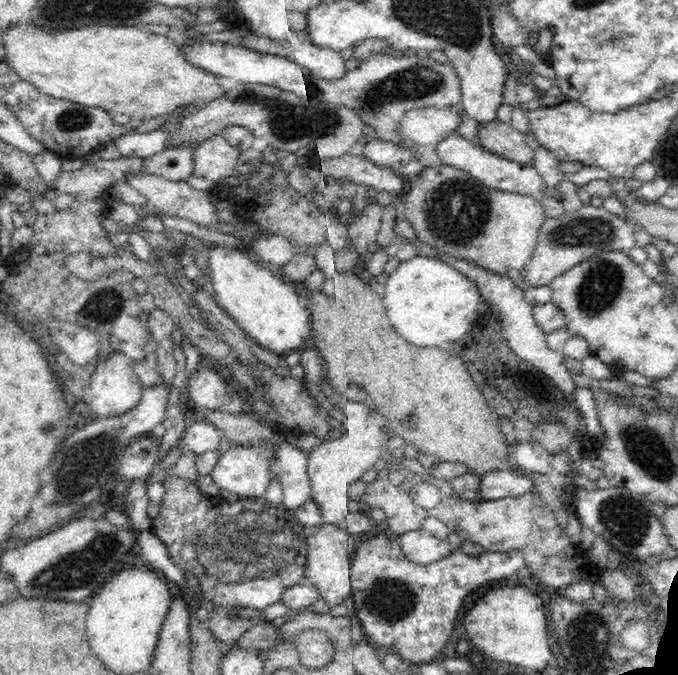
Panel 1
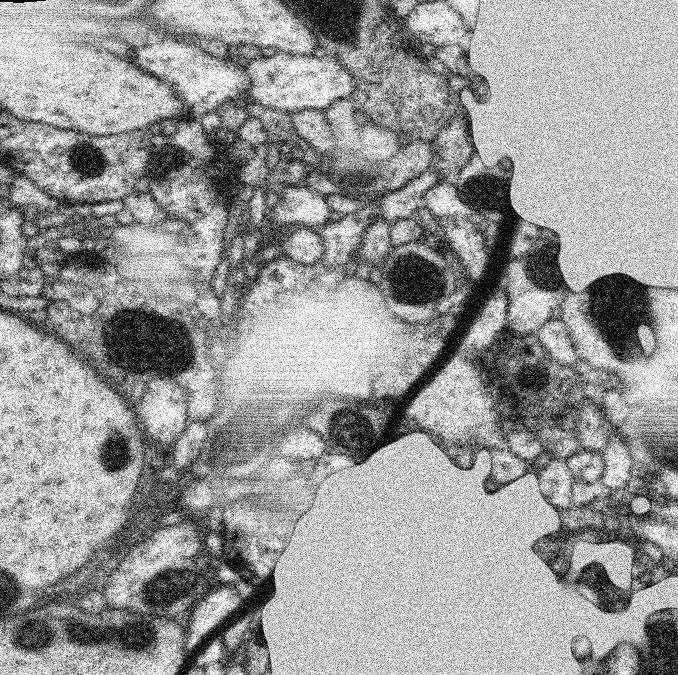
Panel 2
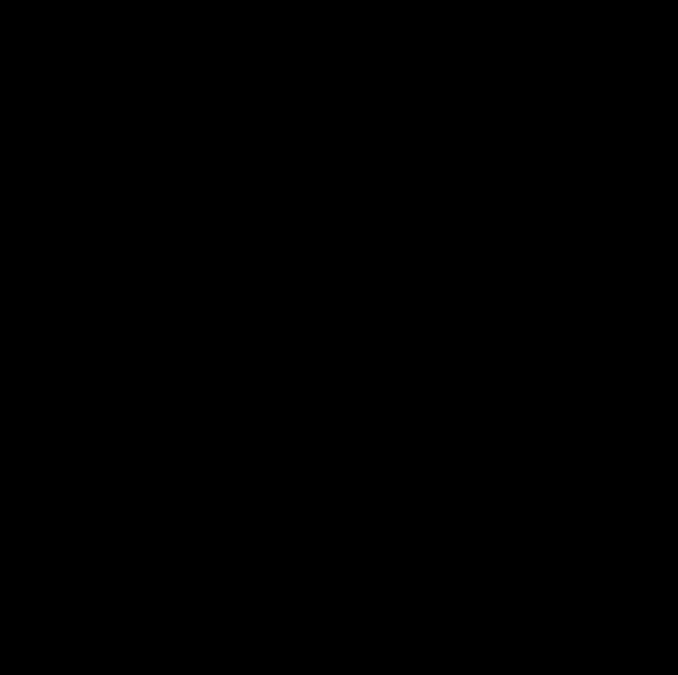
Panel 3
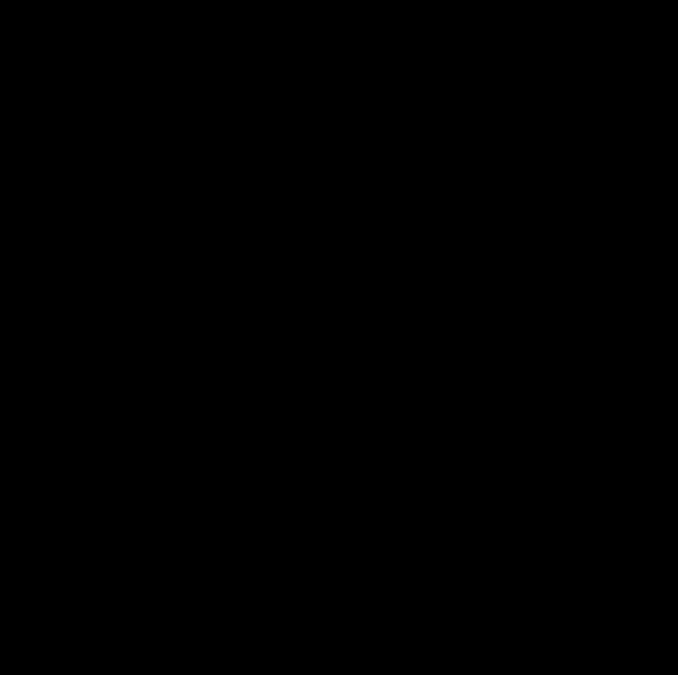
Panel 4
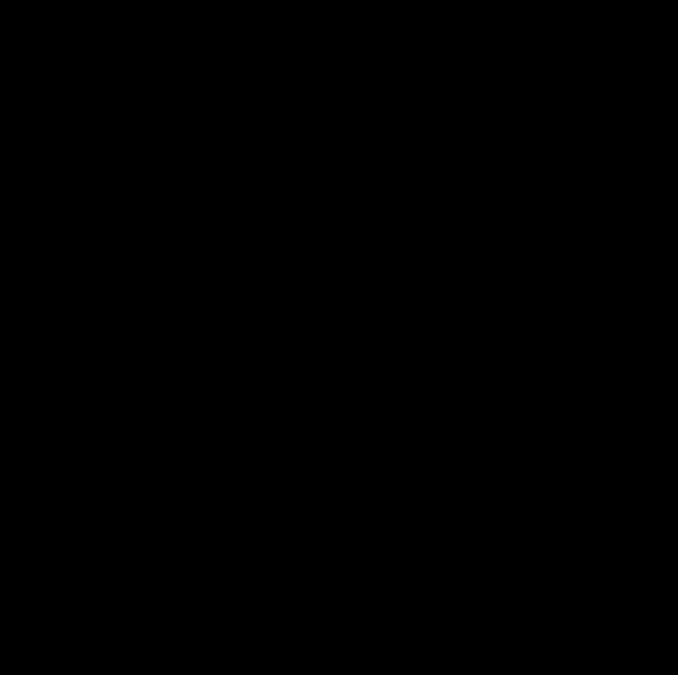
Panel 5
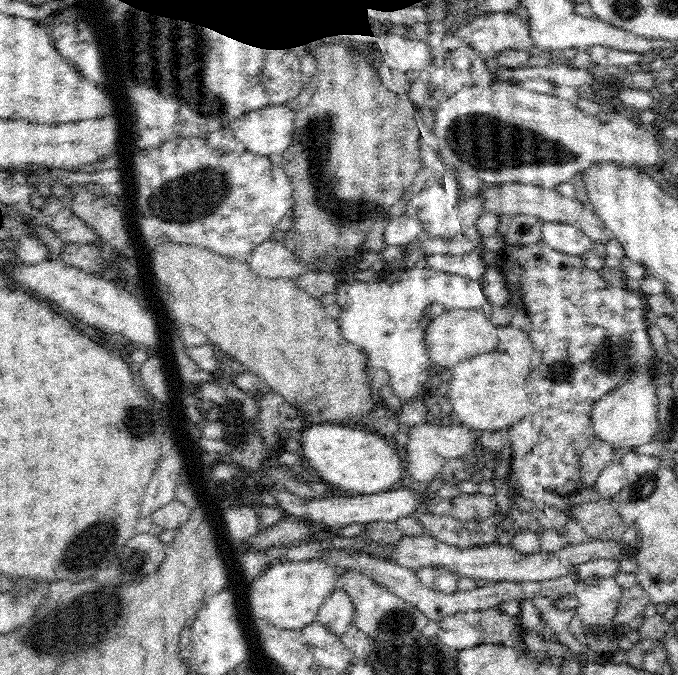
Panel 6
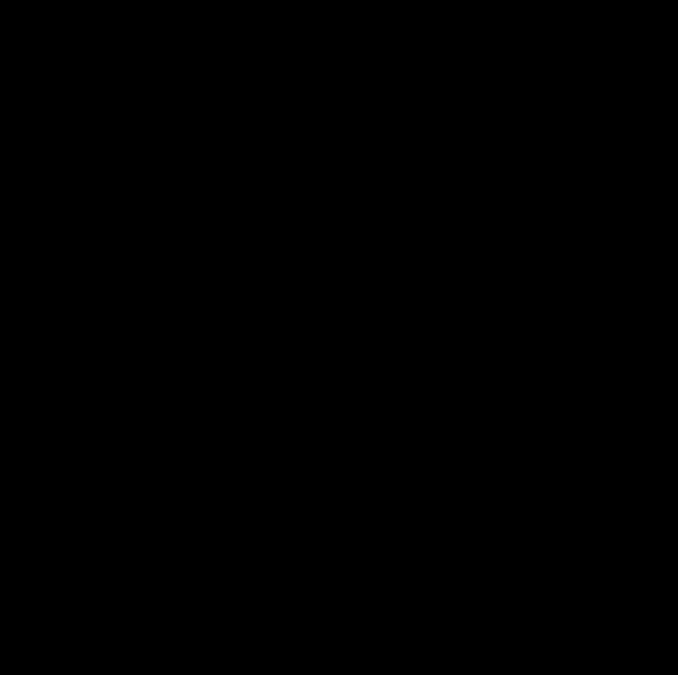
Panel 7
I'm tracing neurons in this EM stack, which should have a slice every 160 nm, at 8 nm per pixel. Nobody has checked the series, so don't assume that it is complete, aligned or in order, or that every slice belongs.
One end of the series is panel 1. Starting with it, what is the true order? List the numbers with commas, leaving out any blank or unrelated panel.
1, 2, 6

